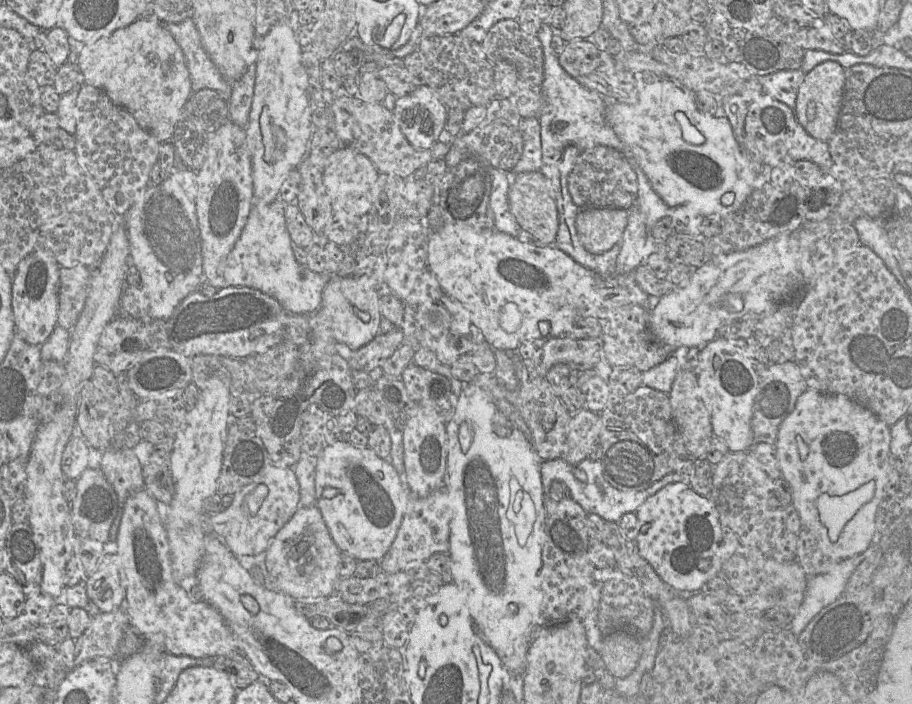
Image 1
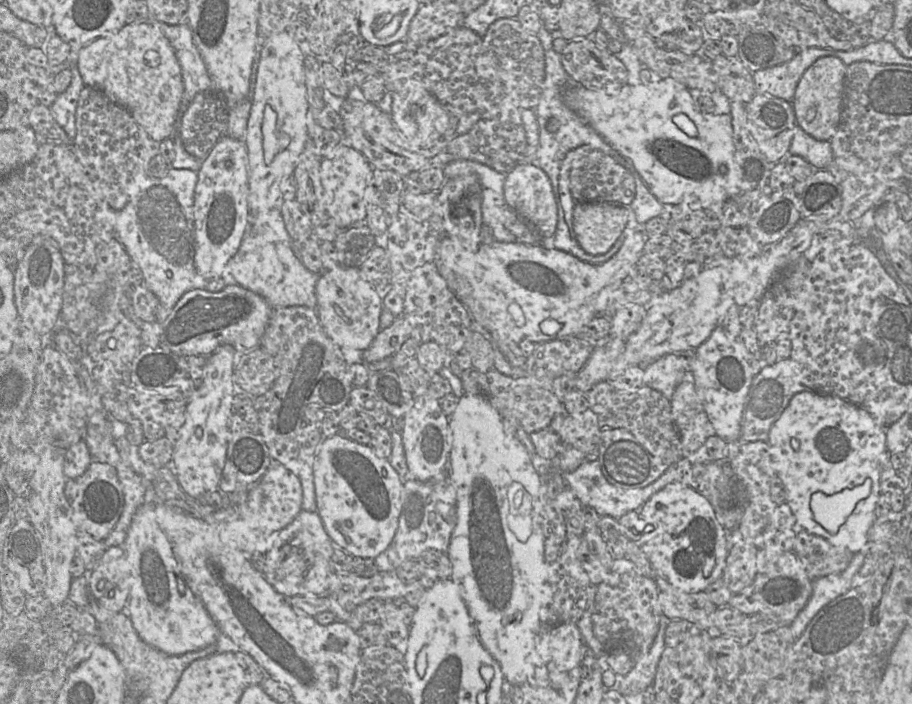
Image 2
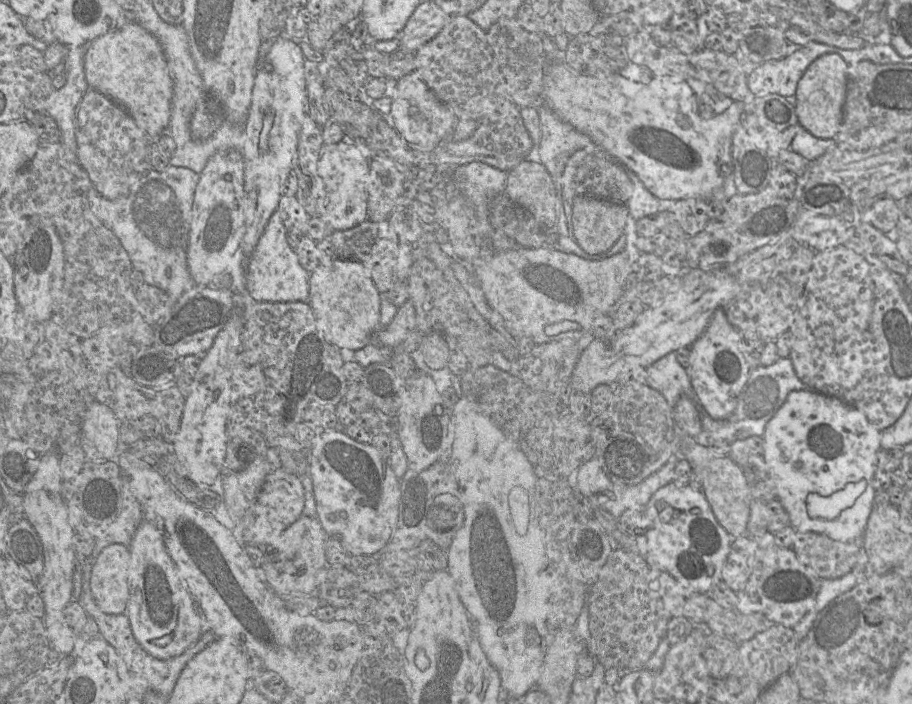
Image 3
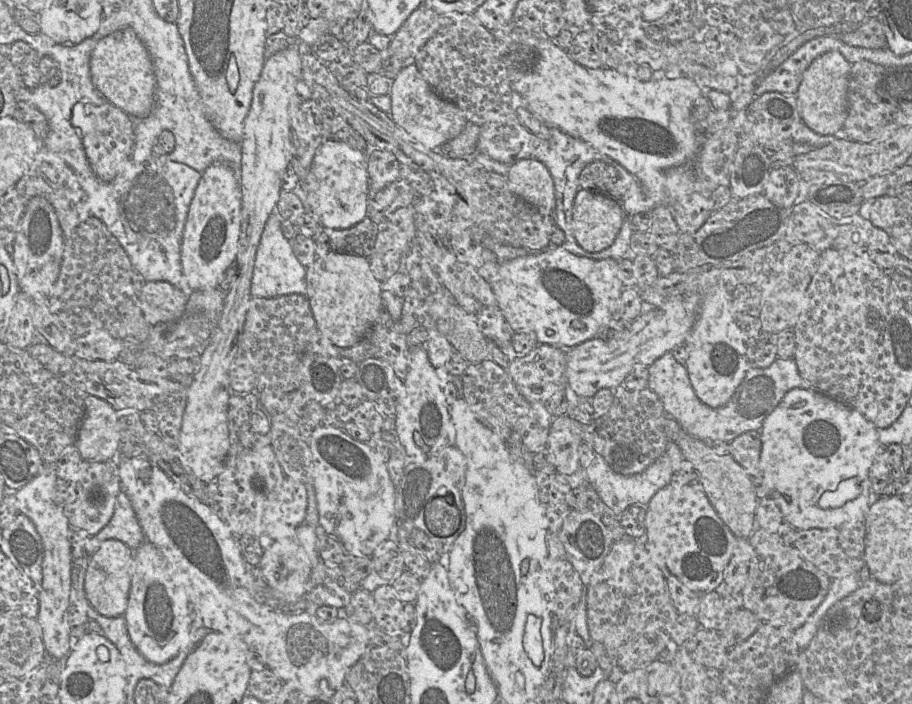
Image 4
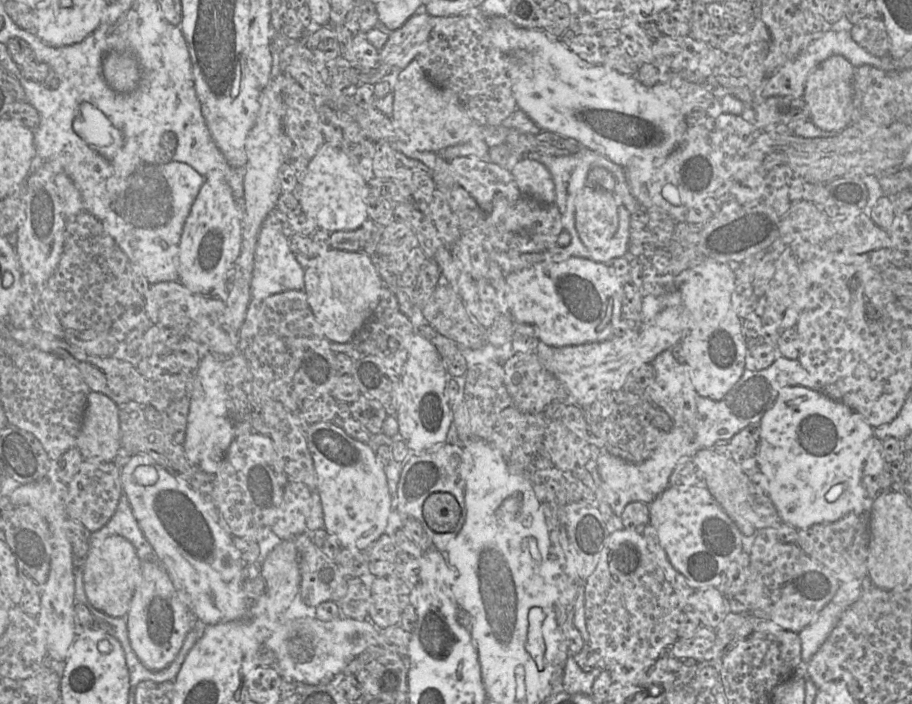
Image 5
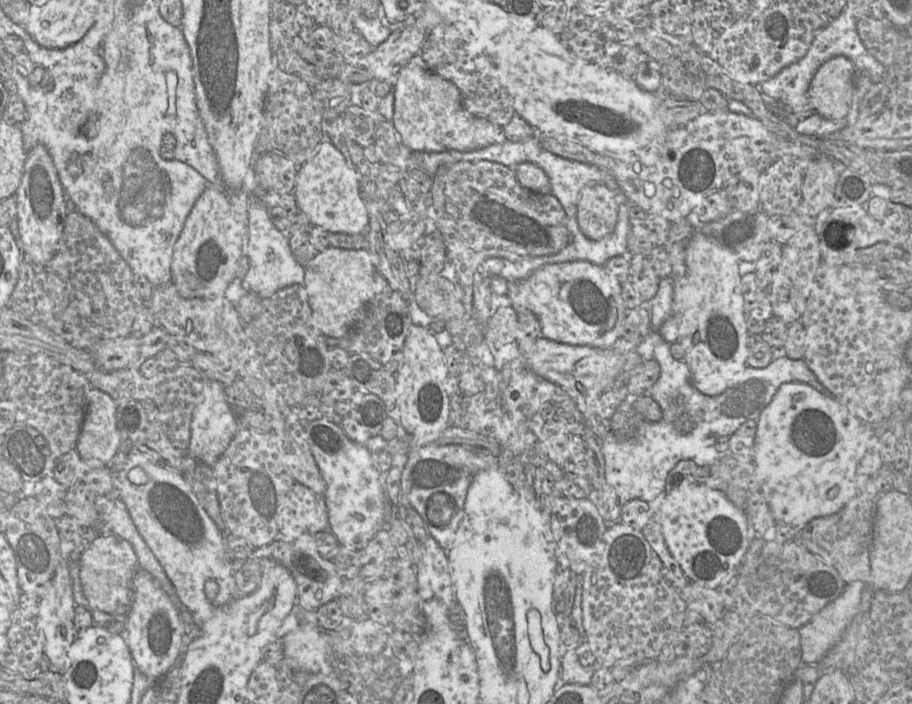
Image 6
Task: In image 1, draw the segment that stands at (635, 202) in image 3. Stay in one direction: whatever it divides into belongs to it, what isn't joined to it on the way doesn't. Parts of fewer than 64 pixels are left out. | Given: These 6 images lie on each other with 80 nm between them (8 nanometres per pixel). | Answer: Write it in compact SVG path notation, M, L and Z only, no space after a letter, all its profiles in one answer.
M637 161L633 163L632 168L636 172L638 182L638 195L635 206L644 217L647 226L647 237L648 235L652 236L653 226L660 219L671 215L671 207L668 207L653 189Z

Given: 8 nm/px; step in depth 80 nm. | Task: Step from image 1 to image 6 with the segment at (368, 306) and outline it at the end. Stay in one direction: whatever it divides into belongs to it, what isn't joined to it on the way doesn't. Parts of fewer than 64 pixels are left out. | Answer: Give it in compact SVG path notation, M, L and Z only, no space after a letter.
M329 247L317 253L305 267L304 287L314 326L325 337L342 338L348 334L373 297L389 285L373 265L367 249Z

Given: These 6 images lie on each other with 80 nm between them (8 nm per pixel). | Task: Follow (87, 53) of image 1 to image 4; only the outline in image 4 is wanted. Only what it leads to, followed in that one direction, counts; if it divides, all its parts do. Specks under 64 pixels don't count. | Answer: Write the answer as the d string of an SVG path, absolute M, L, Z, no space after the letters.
M131 28L115 31L96 44L90 57L90 74L98 92L133 119L147 117L154 108L156 76L150 54Z

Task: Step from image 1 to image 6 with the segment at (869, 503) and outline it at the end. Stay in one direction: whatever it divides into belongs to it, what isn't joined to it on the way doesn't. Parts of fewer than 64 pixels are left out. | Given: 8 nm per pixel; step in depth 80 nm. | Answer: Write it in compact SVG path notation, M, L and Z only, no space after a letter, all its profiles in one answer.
M801 382L783 383L757 419L753 462L776 524L802 528L817 517L842 509L858 493L857 468L863 457L863 432L868 427L832 395Z

